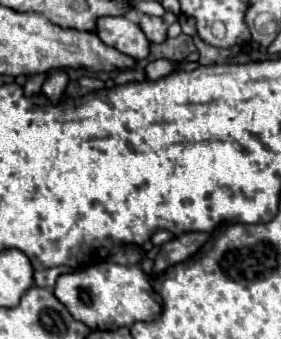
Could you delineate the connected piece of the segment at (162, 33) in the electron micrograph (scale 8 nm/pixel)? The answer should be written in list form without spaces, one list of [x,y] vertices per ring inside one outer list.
[[[147,14],[141,16],[141,30],[153,44],[161,44],[167,40],[167,28],[169,28],[169,24],[165,22],[165,18],[147,16]]]

